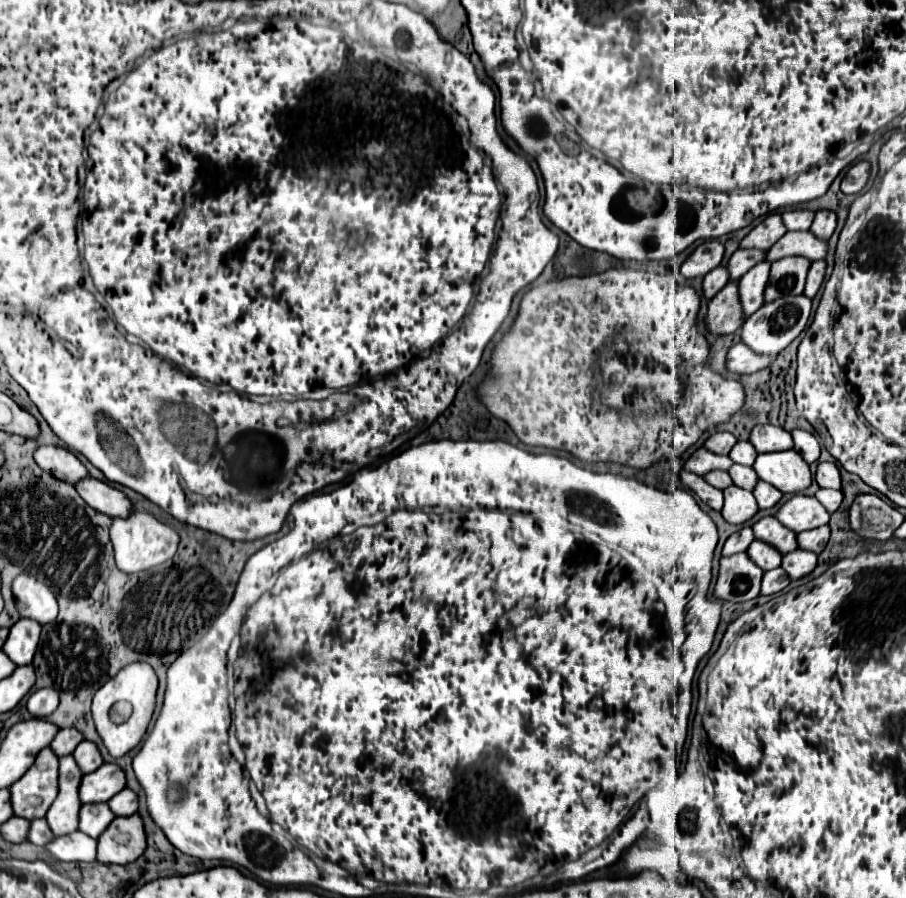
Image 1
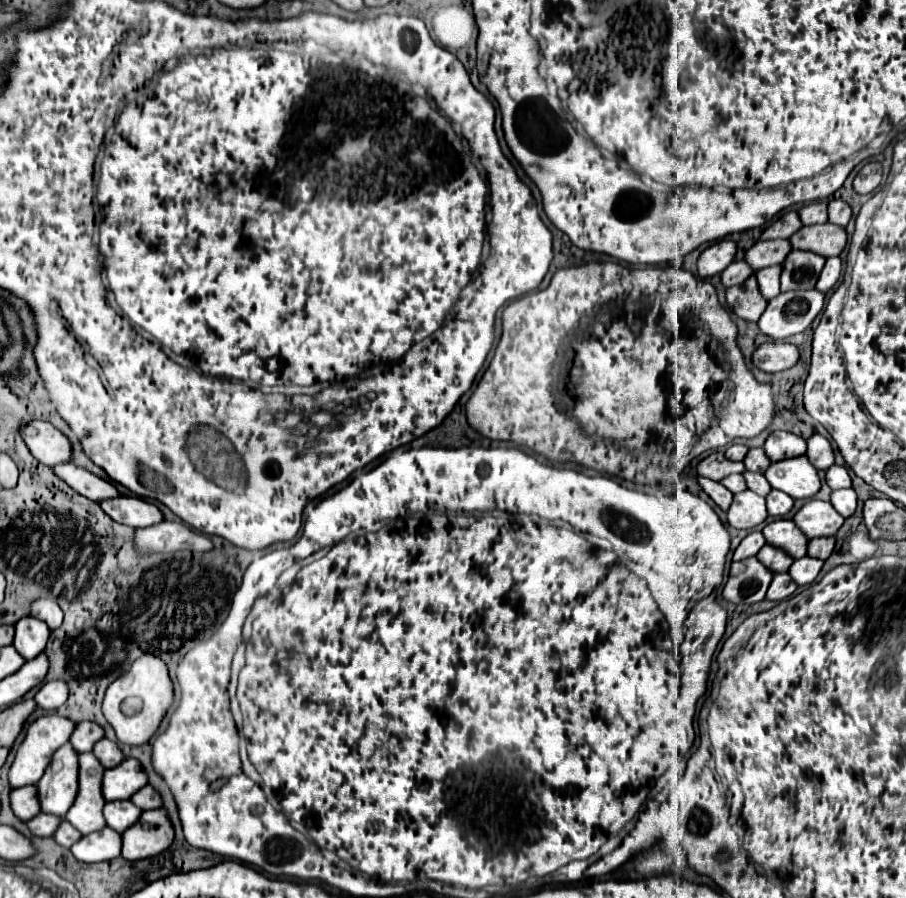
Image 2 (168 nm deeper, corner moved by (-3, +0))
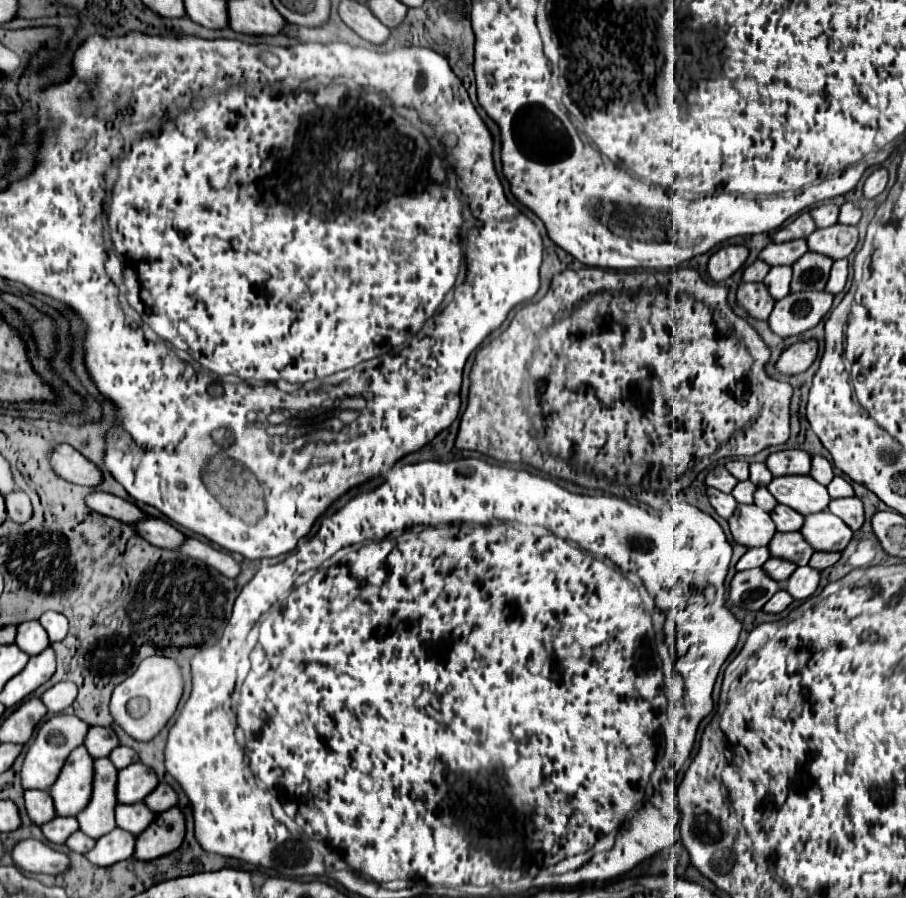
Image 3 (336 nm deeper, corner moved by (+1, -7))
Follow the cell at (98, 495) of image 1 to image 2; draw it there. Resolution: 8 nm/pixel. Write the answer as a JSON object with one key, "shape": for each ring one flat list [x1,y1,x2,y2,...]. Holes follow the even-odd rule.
{"shape":[[115,496,99,502,101,510,107,512,115,522,131,526,131,528,143,528,153,526,155,522,161,522,163,516,155,504,145,502,137,496]]}

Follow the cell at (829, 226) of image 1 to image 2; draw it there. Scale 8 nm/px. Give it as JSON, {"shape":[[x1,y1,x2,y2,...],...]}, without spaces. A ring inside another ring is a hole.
{"shape":[[831,200,829,202,829,222,831,224,845,228,849,218,851,218,851,208,847,202,843,202,843,200]]}

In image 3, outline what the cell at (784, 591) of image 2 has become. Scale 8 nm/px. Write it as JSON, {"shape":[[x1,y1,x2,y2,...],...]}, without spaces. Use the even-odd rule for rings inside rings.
{"shape":[[781,589,779,593,775,593,775,595,765,603,763,611,767,611,767,613,781,613,781,611,787,609,787,605,789,605,791,601,793,601,793,597,791,597,785,589]]}

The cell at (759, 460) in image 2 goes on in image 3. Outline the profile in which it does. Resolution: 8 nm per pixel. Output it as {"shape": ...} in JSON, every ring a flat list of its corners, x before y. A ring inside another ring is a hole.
{"shape":[[751,463,751,481,759,487,767,487,771,483,773,475,771,471,767,469,765,463]]}

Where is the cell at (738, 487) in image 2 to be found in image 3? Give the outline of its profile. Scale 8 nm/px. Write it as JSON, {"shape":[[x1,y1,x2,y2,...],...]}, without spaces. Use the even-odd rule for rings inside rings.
{"shape":[[741,481,737,483,737,487,733,489,733,497,737,499,737,503,753,503,753,493,755,493,757,485,753,485,751,481]]}

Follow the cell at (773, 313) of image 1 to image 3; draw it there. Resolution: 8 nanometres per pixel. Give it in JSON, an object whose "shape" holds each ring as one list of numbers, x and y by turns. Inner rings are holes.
{"shape":[[799,291,789,293,787,297,775,303,775,309,769,317,773,333,779,337,795,337,803,331,815,327,831,309,833,295,827,291]]}

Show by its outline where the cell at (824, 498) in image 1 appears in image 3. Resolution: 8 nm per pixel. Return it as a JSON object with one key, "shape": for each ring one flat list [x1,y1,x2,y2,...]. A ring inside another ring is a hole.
{"shape":[[849,497,849,499,833,499,829,503,829,511,837,517,841,517,853,531,861,529,861,525,865,523,865,511,863,511,863,503,857,497]]}

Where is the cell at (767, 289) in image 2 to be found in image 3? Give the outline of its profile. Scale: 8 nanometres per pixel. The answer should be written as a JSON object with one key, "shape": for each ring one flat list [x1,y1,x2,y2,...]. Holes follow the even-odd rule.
{"shape":[[773,267,767,277,765,277,765,285,769,289,769,293,775,299,783,299,785,295,789,295,789,285,791,285,791,275,793,269,791,267]]}

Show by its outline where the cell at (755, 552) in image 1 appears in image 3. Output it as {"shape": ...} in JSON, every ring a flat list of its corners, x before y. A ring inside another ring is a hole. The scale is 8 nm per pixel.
{"shape":[[771,557,771,559,767,561,767,565,763,565,763,569,767,571,767,575,769,575,771,579,783,583,783,581,787,581,787,579,793,575,793,571,797,569,797,565,791,563,791,561,785,561,785,559,775,559,775,557]]}

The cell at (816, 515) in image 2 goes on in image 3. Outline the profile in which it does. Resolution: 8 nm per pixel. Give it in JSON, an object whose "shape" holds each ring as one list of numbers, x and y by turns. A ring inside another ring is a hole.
{"shape":[[821,511,811,517,805,517,801,533,815,551,839,551,839,553,849,545,853,537,853,531,831,511]]}

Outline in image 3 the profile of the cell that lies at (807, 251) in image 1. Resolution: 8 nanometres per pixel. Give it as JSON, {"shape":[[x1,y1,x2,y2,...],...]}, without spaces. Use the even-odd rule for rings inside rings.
{"shape":[[831,225,825,229,817,229,807,237,809,251,817,251,831,259,845,259,853,253,859,241,859,231,853,225]]}

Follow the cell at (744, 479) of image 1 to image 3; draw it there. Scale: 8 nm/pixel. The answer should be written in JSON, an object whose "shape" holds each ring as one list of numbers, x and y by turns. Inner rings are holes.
{"shape":[[759,487,759,489,755,491,755,505,757,505,757,507,761,507,763,511,771,513,771,511,775,509,777,501,775,501,775,497,767,491,767,487]]}

